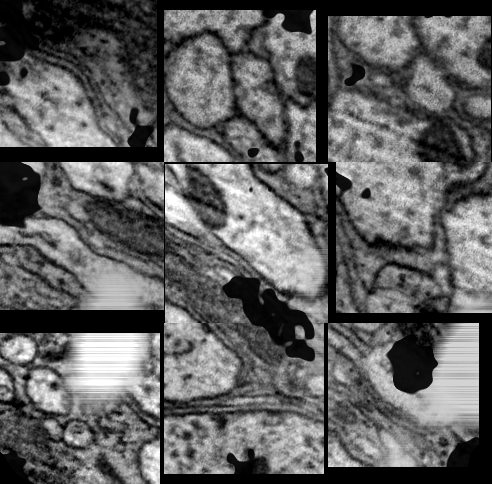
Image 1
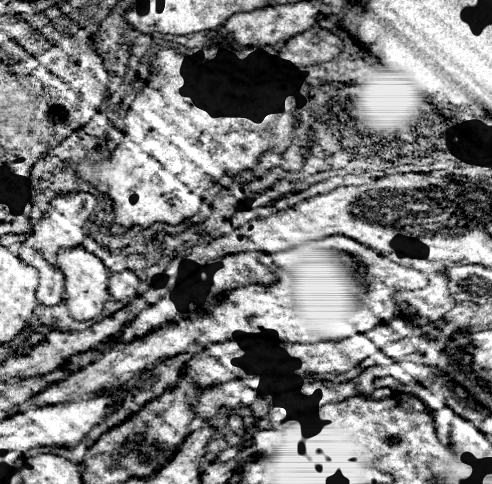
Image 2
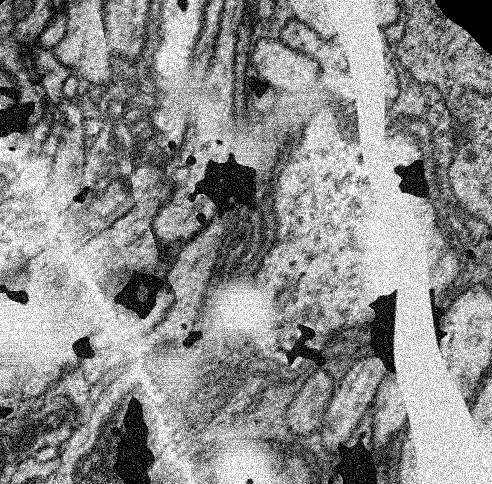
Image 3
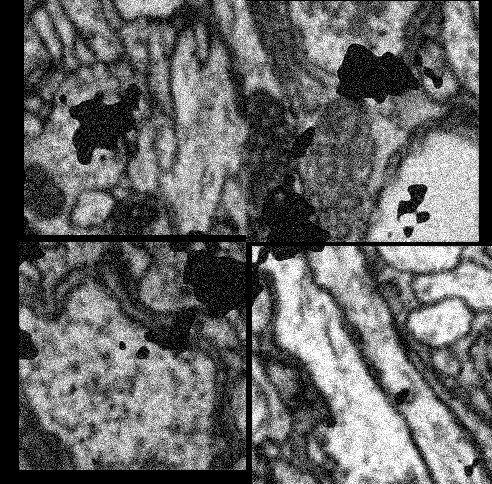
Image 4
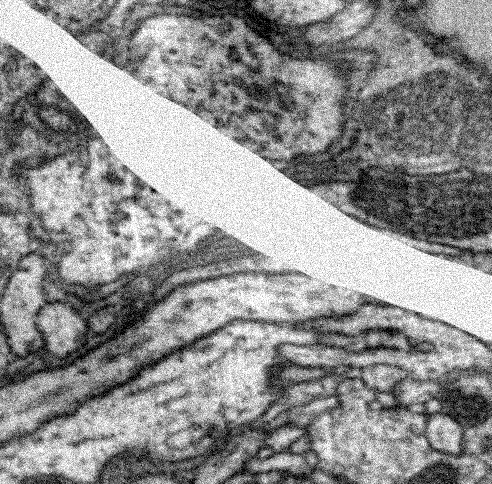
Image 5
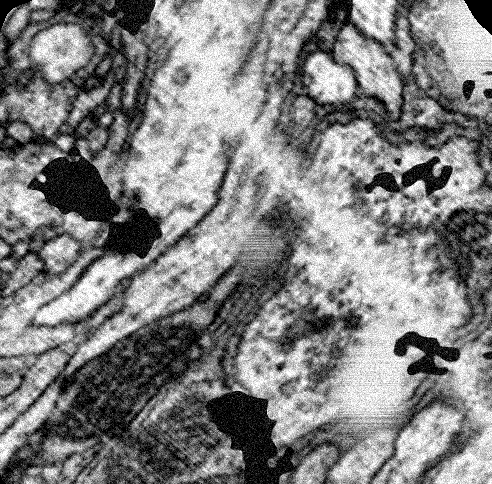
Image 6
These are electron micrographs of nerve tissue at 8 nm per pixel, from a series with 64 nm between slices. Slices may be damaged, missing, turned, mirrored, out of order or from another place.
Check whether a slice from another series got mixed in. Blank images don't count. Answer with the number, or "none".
1

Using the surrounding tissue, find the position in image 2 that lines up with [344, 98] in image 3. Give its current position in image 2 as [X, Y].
[72, 226]

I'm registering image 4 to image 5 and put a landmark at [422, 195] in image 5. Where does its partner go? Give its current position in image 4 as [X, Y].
[273, 168]

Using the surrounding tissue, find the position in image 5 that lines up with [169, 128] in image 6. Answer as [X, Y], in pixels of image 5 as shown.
[221, 407]

